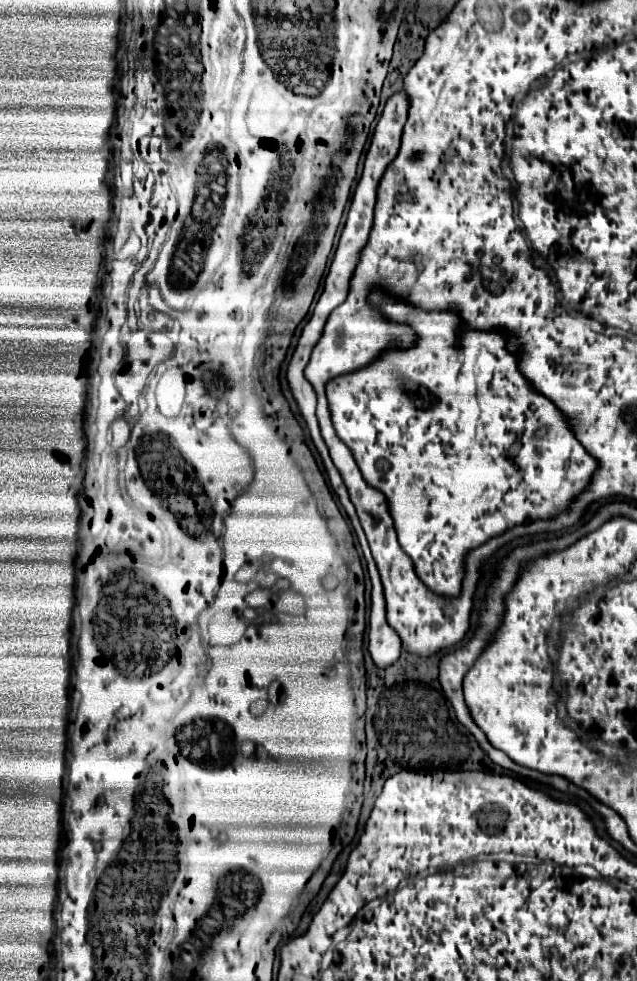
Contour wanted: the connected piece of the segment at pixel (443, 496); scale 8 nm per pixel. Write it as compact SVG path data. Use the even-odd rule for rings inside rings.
M379 286L371 290L367 302L385 314L385 318L393 322L409 322L417 334L417 346L411 346L409 350L385 350L379 354L379 358L373 360L373 364L337 376L327 382L327 400L329 400L329 412L331 412L331 422L337 432L337 436L345 442L345 446L353 452L353 458L369 486L379 490L387 498L387 506L395 524L395 532L399 538L399 546L403 552L413 560L413 568L421 582L435 594L445 596L445 598L457 598L461 594L463 578L465 578L465 552L475 550L477 546L483 546L489 538L505 534L509 528L525 524L525 522L535 522L535 520L553 520L559 514L569 512L571 504L575 498L585 492L585 486L589 486L593 478L593 470L597 470L597 460L589 458L589 452L577 442L573 436L573 426L561 418L561 412L549 402L549 398L537 394L529 382L525 382L525 422L517 422L517 354L509 354L505 350L505 330L493 330L493 334L485 334L479 330L465 330L465 334L457 336L457 326L461 326L461 318L457 314L449 314L449 310L437 310L437 314L425 314L425 310L417 310L417 306L409 306L405 298L391 296L389 292L381 290ZM545 428L547 432L539 438L535 436L537 430Z

